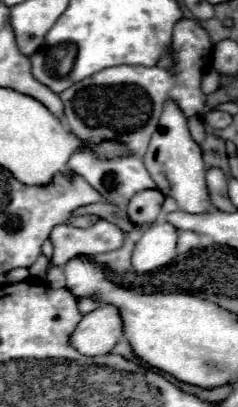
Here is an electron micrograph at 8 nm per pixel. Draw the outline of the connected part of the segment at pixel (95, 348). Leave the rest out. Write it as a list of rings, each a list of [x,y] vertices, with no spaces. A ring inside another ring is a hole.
[[[100,305],[76,325],[70,345],[82,355],[106,355],[122,339],[120,313],[114,305]]]

